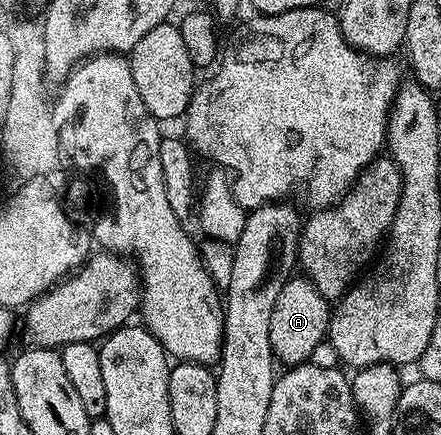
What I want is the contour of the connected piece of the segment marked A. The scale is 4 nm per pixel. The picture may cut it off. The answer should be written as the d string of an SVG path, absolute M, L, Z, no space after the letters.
M291 276L286 279L280 296L276 296L276 308L272 308L272 352L283 367L301 366L315 357L314 349L327 341L330 333L331 303L305 276Z

